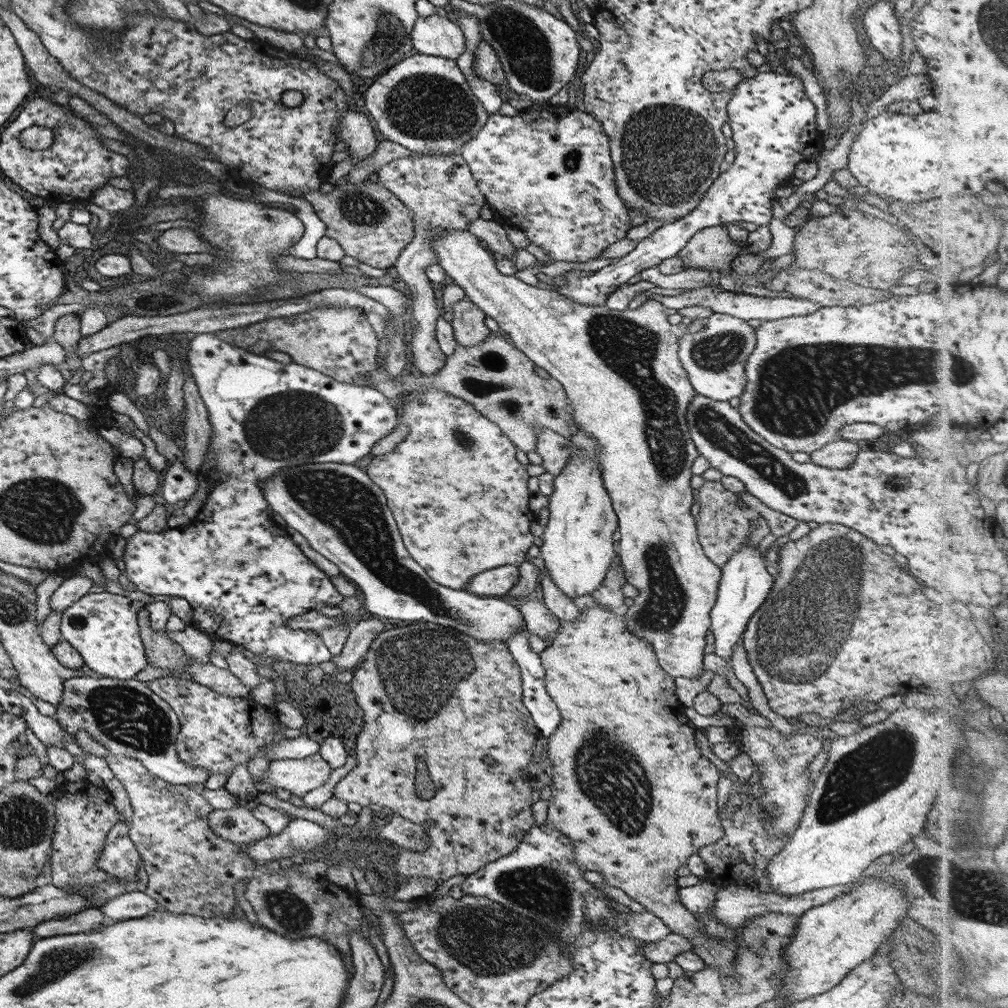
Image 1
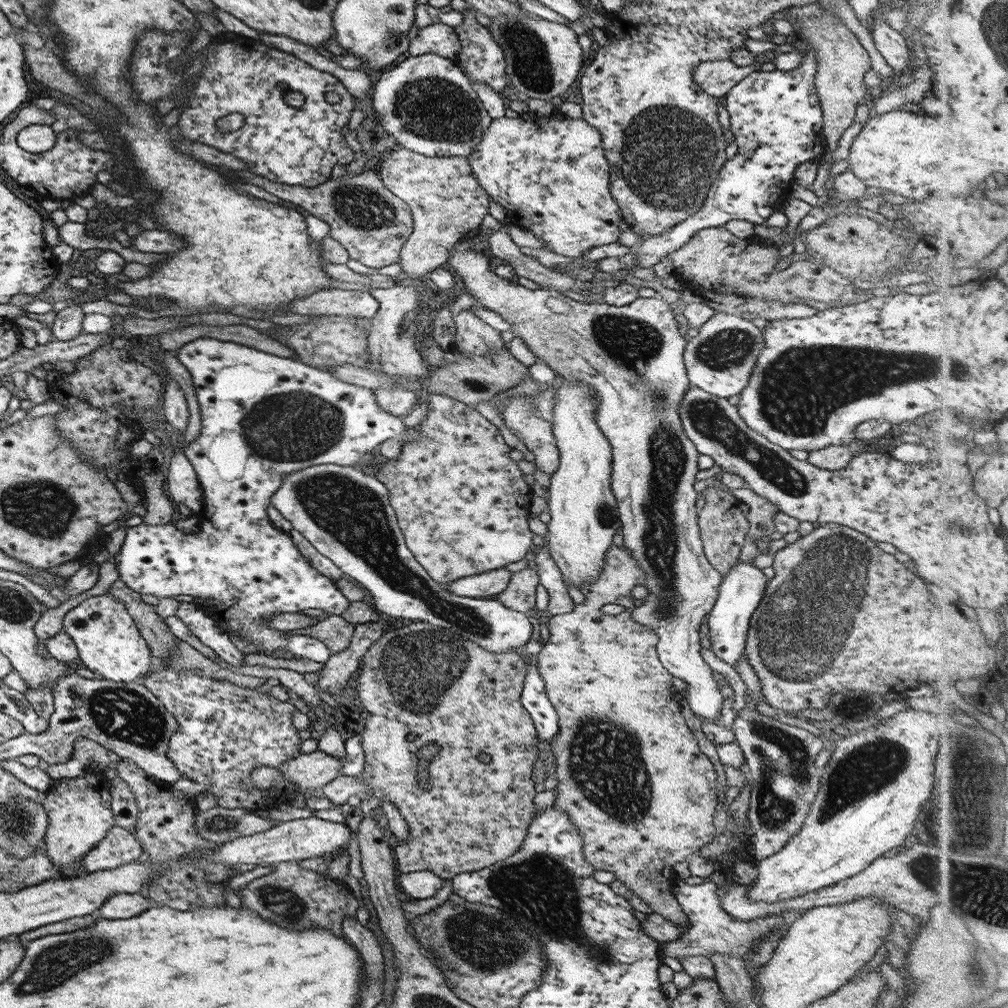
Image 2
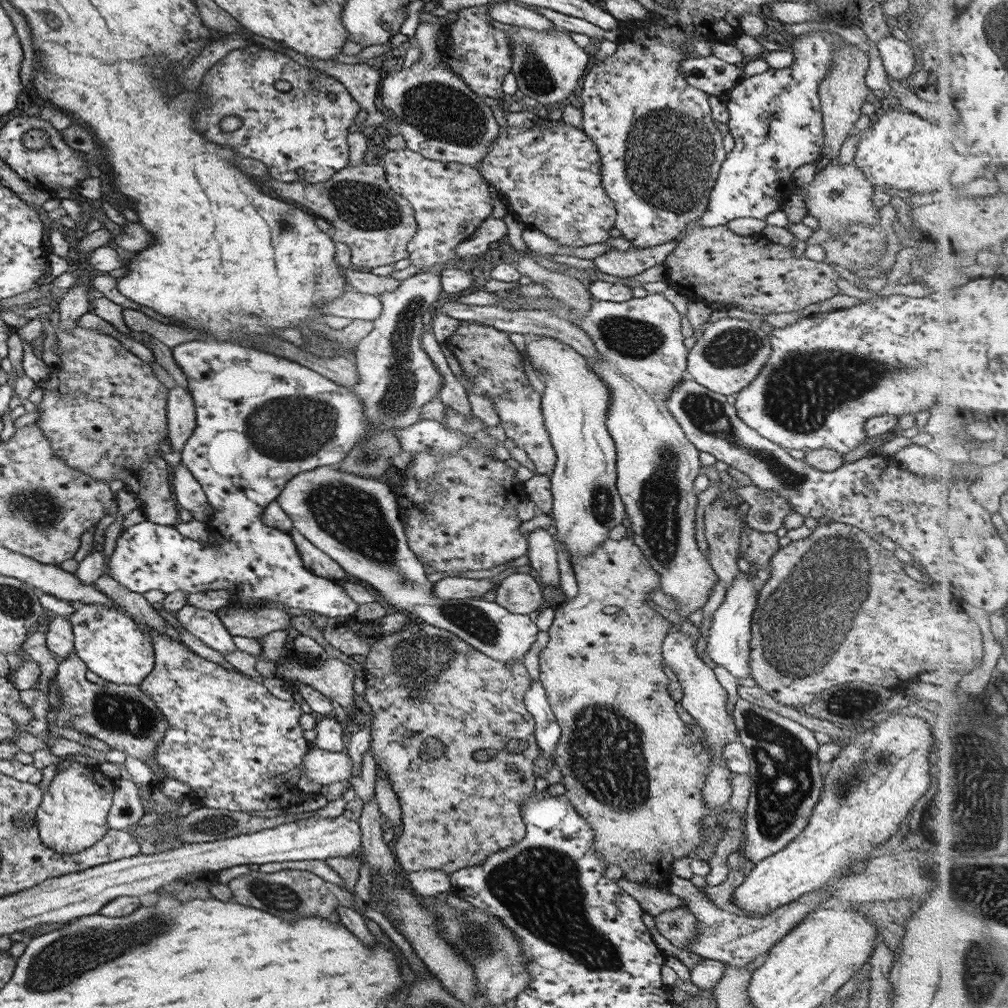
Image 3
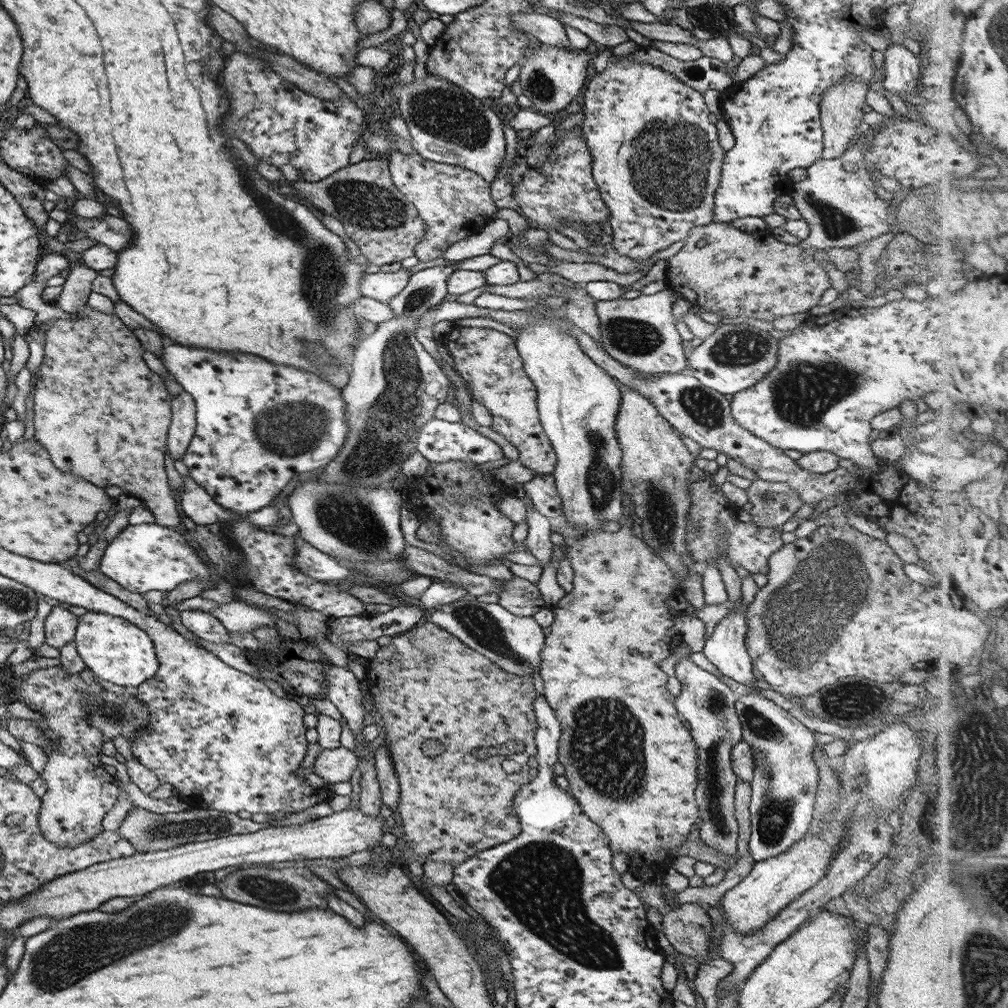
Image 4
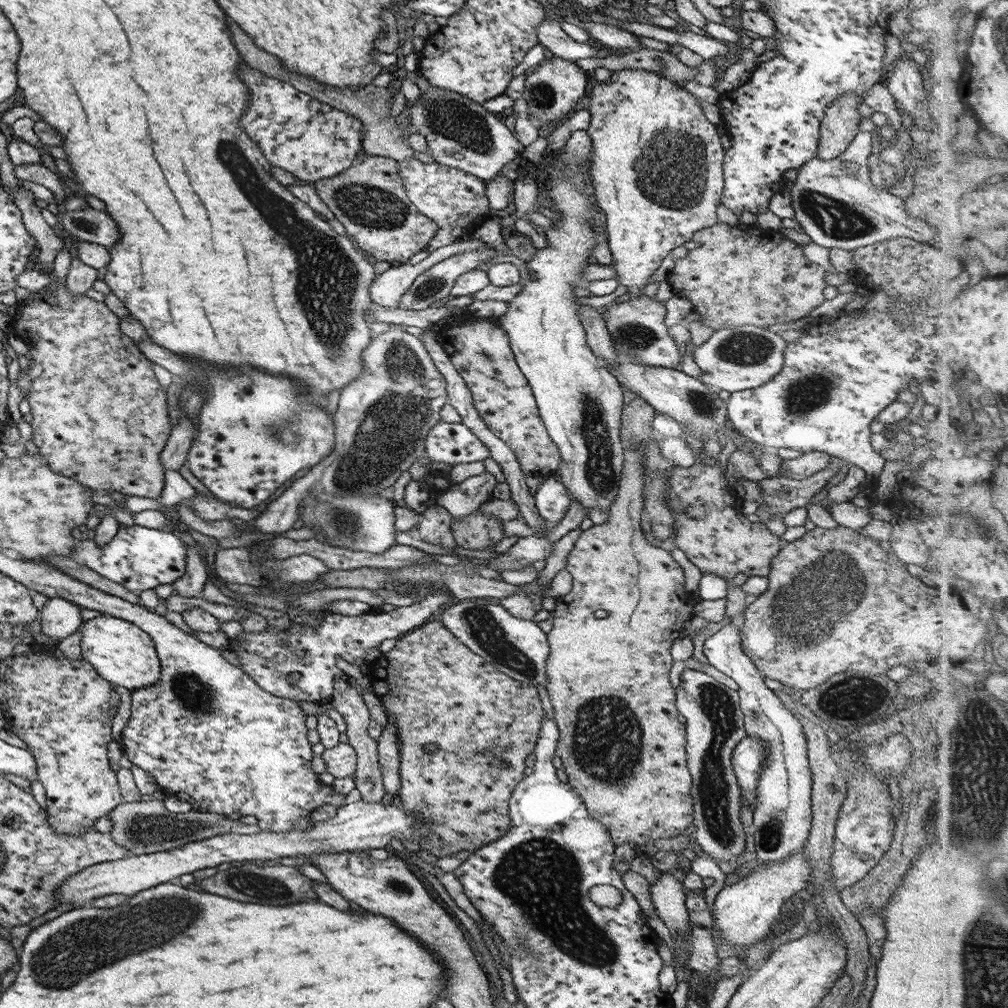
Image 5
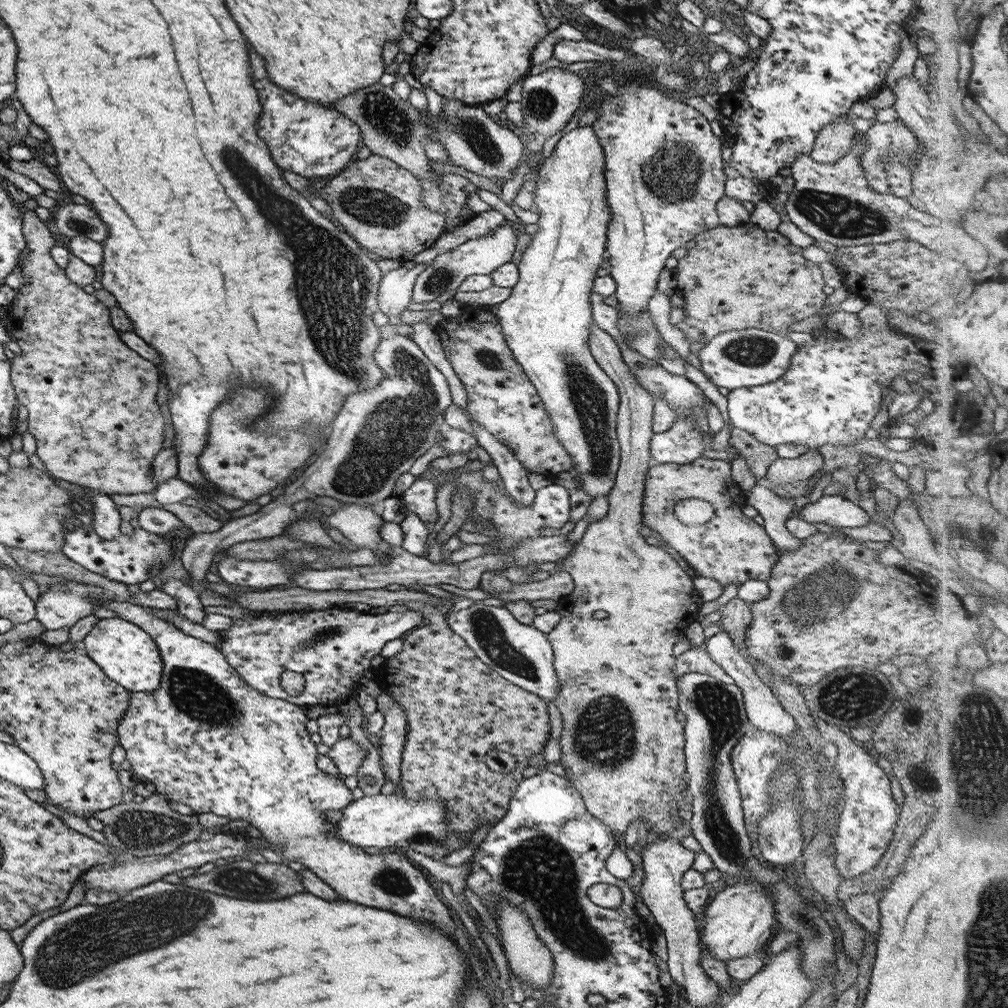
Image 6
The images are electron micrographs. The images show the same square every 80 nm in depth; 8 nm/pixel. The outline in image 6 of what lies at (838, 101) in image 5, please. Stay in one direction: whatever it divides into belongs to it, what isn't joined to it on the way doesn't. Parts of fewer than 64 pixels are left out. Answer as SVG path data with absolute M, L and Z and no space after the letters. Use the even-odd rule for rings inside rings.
M849 112L834 118L816 134L809 158L818 164L834 164L849 152L853 142L857 139L855 129L845 119Z

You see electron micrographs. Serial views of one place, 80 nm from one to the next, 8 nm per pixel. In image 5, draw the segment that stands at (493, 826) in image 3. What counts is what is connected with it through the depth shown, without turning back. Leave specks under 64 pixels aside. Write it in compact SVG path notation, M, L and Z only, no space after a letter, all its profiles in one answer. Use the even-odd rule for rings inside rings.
M435 619L432 622L427 621L422 626L417 626L397 638L393 649L390 652L385 652L385 654L380 654L373 664L366 667L366 673L372 681L373 693L379 699L379 703L382 704L385 714L393 717L396 722L396 736L400 744L398 765L400 789L397 792L400 798L399 802L408 813L417 813L422 818L422 823L427 826L427 832L429 832L427 836L422 837L421 841L416 837L416 842L419 842L419 846L428 850L438 859L439 857L449 856L454 852L473 852L488 842L496 841L502 834L505 834L509 822L508 800L511 793L514 792L514 786L524 777L523 771L526 768L524 760L527 758L527 754L532 753L542 725L542 716L544 716L536 688L495 671L495 668L485 663L471 650L468 650L462 642L456 640L455 636L452 636L443 628L441 622L437 622ZM497 740L499 740L499 760L509 763L511 768L505 770L499 768L501 763L497 762ZM427 744L433 744L435 750L431 750L431 752L425 750Z

